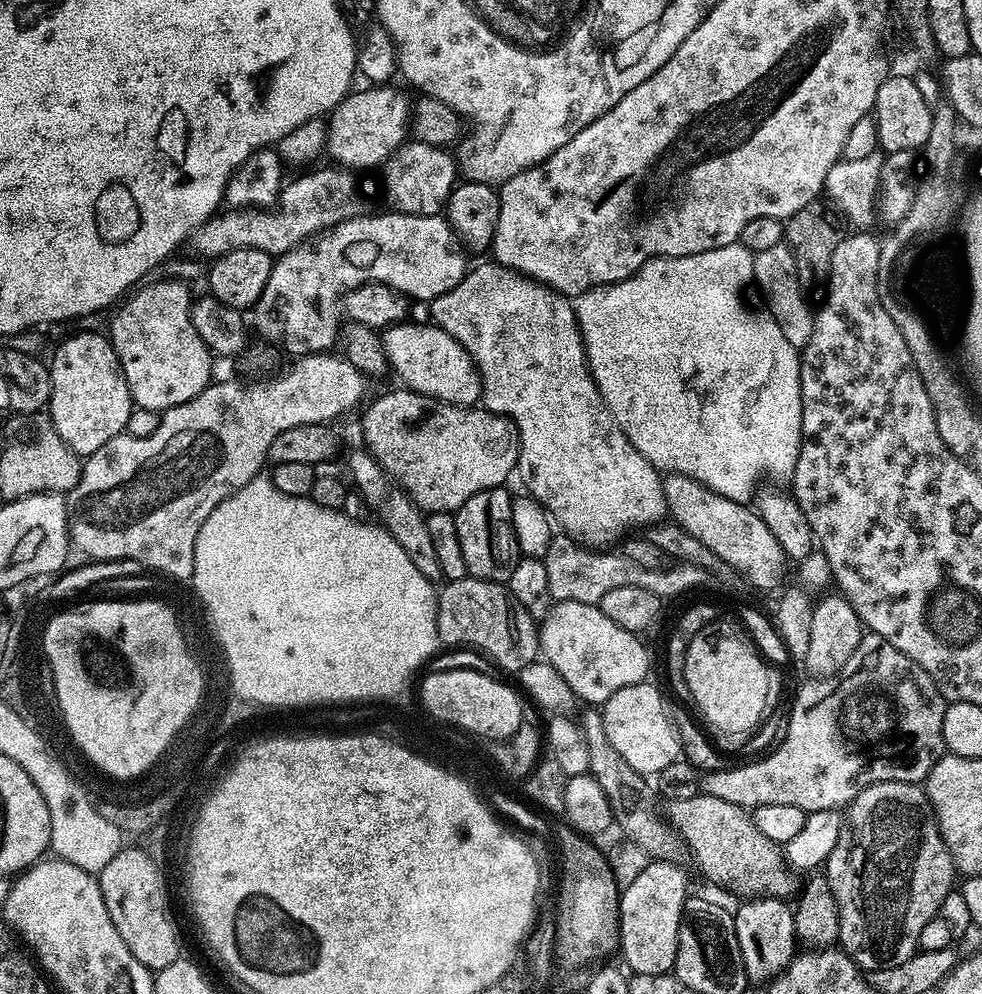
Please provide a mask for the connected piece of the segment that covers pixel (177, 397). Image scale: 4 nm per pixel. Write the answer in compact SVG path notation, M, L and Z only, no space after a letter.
M160 278L157 284L147 284L133 291L115 309L117 312L112 320L110 339L118 354L118 362L122 366L122 374L126 378L126 386L132 395L133 405L163 414L167 408L182 406L182 402L190 402L202 389L208 387L213 379L214 357L202 342L202 338L198 338L198 330L194 330L191 309L194 295L192 296L191 290L188 289L191 287L185 281L167 278Z

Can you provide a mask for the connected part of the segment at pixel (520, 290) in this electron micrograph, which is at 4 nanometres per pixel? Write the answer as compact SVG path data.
M489 262L489 264L480 264L476 269L474 267L471 270L468 270L464 277L461 278L461 281L458 282L453 289L450 289L449 292L442 294L440 297L435 297L430 301L430 308L432 308L432 317L430 317L431 323L435 325L437 328L441 328L442 330L446 330L446 334L450 334L450 338L454 338L460 345L466 350L466 354L470 354L470 358L476 364L476 369L480 371L480 390L482 393L482 404L483 407L487 408L489 412L493 412L496 416L503 416L507 418L512 427L516 429L516 439L520 441L520 459L518 461L518 476L521 476L524 479L524 484L526 487L527 495L531 496L532 499L539 502L539 504L544 505L549 517L557 525L560 524L565 533L571 534L573 537L579 538L584 542L592 542L588 540L604 540L607 536L612 536L615 532L620 532L623 528L630 528L634 524L640 524L639 526L646 526L650 523L655 523L657 520L665 519L668 503L664 498L664 484L662 481L661 473L658 469L652 465L648 459L642 455L639 450L632 445L630 442L630 438L626 438L626 434L622 430L622 426L618 426L618 422L614 418L614 414L610 414L610 410L606 406L606 402L602 398L602 394L598 390L598 386L594 382L594 378L592 377L592 371L590 370L590 366L588 365L588 355L586 354L586 350L584 349L584 339L582 338L582 334L580 333L580 323L578 322L578 318L576 317L576 310L573 304L573 301L569 299L567 296L563 296L561 292L557 292L555 288L549 288L546 284L540 284L536 280L531 280L528 276L523 276L520 272L513 271L512 268L503 268L502 265Z

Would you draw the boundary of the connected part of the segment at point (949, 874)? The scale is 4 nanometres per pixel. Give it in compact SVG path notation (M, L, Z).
M887 780L866 786L843 809L840 832L826 861L826 875L840 911L839 947L871 974L898 966L918 951L922 926L934 918L946 894L954 890L952 879L958 876L958 869L940 833L927 791L920 784Z

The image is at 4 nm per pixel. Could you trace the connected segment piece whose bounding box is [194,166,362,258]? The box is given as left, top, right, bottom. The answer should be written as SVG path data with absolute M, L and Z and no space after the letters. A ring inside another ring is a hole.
M343 166L331 167L308 172L297 180L289 179L280 189L276 211L224 210L226 212L221 211L213 216L194 234L196 248L201 253L196 252L204 258L215 258L234 250L253 248L277 258L328 232L329 229L361 215L360 188L356 185L357 173Z

